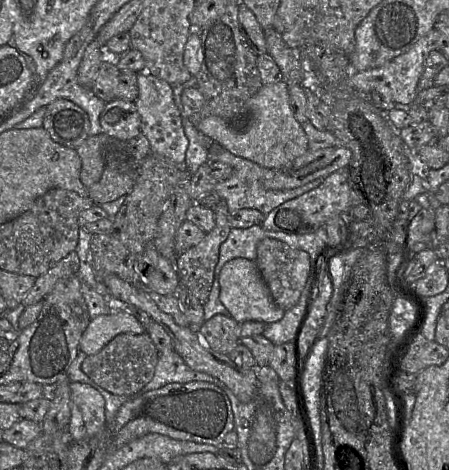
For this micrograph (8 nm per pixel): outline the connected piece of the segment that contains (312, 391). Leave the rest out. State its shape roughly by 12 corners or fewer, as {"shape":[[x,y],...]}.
{"shape":[[328,338],[307,356],[303,388],[313,430],[321,430],[319,388]]}

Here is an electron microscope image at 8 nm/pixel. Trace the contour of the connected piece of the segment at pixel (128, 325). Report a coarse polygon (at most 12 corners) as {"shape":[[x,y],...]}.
{"shape":[[129,312],[92,319],[79,350],[98,353],[119,334],[146,329]]}

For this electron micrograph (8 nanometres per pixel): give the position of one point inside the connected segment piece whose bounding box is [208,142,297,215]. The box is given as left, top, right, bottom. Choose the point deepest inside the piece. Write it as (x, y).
(244, 189)

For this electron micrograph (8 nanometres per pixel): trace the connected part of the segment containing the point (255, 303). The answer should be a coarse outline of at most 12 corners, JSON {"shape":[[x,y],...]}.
{"shape":[[233,258],[220,301],[239,324],[279,321],[255,261]]}

